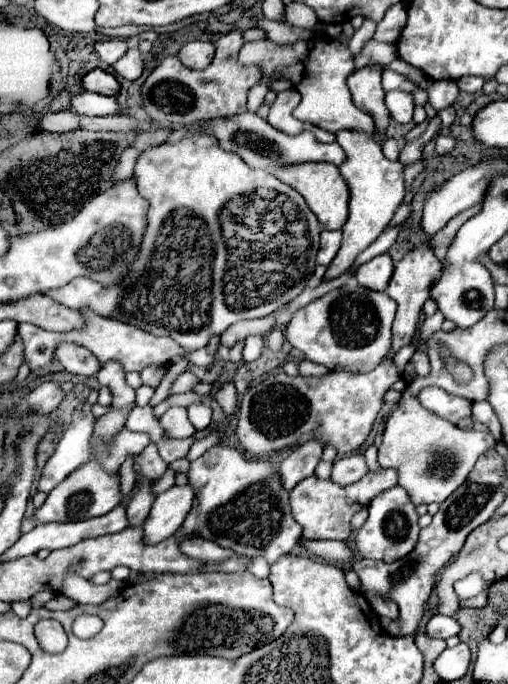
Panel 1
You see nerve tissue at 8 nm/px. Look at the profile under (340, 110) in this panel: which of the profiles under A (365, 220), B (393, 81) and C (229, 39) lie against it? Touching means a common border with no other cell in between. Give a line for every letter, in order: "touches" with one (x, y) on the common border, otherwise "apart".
A: touches (354, 129)
B: apart
C: touches (248, 65)

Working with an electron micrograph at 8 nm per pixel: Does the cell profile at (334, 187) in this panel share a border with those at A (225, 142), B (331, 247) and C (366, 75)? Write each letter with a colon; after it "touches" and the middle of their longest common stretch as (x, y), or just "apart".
A: touches (305, 162)
B: touches (331, 230)
C: apart

